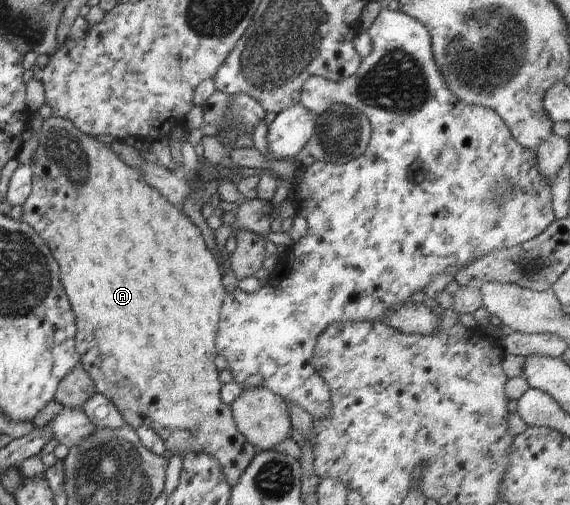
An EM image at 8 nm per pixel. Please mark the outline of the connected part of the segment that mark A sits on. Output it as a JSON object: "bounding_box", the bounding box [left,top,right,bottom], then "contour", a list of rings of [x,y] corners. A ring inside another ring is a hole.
{"bounding_box":[21,115,261,485],"contour":[[[52,115],[43,121],[44,126],[40,128],[40,134],[38,134],[38,147],[31,158],[33,161],[30,164],[34,181],[31,193],[22,205],[21,221],[29,224],[42,237],[42,240],[51,250],[52,256],[59,264],[62,286],[75,314],[77,326],[75,347],[80,355],[82,368],[94,381],[97,392],[116,405],[128,426],[134,430],[138,429],[139,426],[152,428],[164,441],[165,448],[171,450],[173,454],[180,454],[182,458],[190,453],[208,453],[212,455],[222,467],[229,484],[235,485],[242,473],[247,469],[247,466],[252,462],[254,455],[261,451],[261,448],[254,446],[240,434],[234,424],[231,406],[223,403],[219,395],[222,384],[218,381],[219,371],[214,365],[214,358],[217,356],[215,338],[220,322],[220,309],[228,290],[222,284],[222,274],[216,258],[206,247],[206,243],[204,243],[204,239],[200,234],[200,229],[182,210],[168,202],[160,194],[159,190],[152,188],[145,181],[142,171],[138,167],[126,165],[110,149],[108,144],[103,143],[97,137],[87,135],[78,130],[76,125],[69,120]],[[178,406],[198,406],[200,408],[202,420],[200,420],[200,436],[198,436],[198,440],[190,442],[188,436],[184,438],[184,432],[180,432],[180,428],[184,426],[184,420],[190,420],[190,416],[178,414],[180,412]]]}

